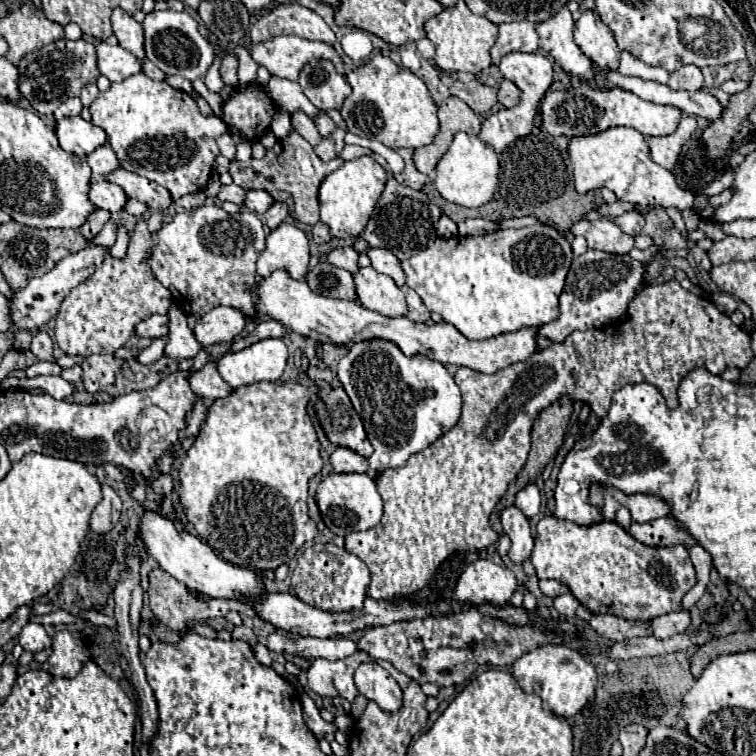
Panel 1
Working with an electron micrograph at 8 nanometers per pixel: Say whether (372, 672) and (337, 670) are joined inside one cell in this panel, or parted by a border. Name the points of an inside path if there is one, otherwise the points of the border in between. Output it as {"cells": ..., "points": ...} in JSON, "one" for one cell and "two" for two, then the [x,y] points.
{"cells":"two","points":[[358,694],[358,689],[356,688],[354,682],[355,671],[357,670],[357,667],[361,665],[361,663],[369,662],[370,660]]}

